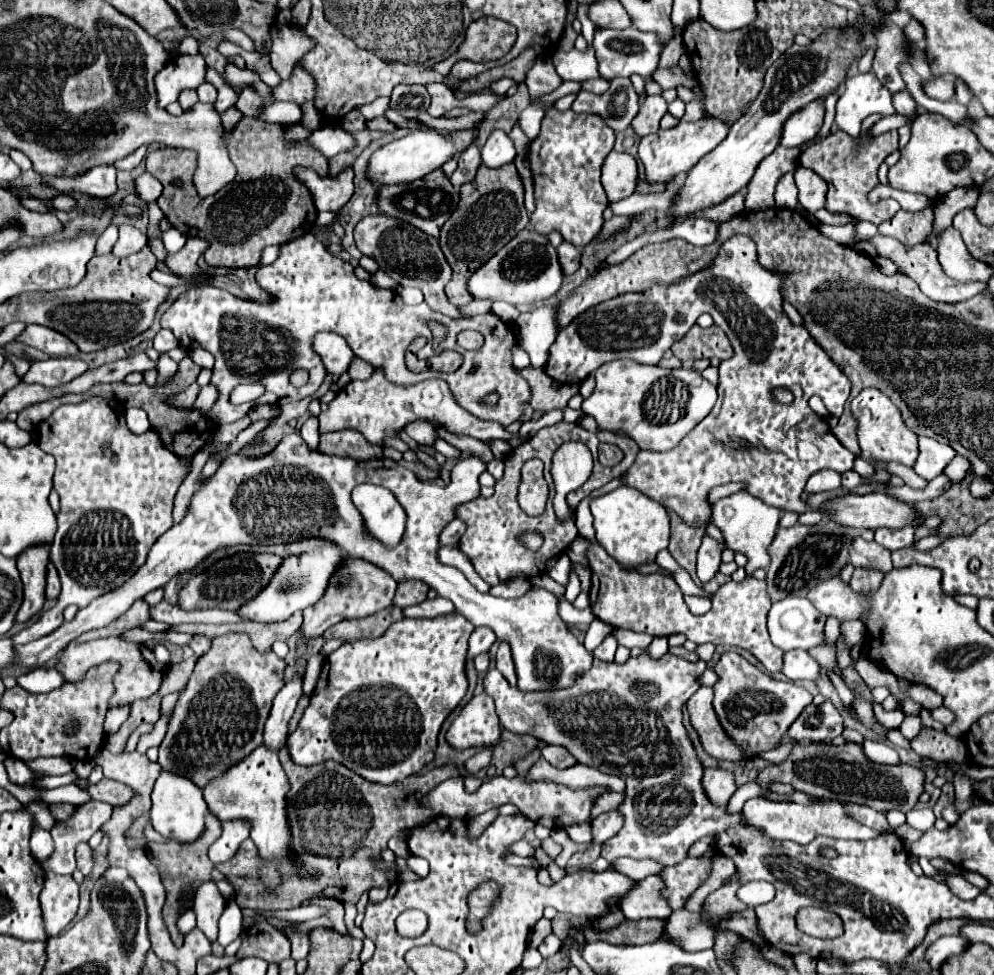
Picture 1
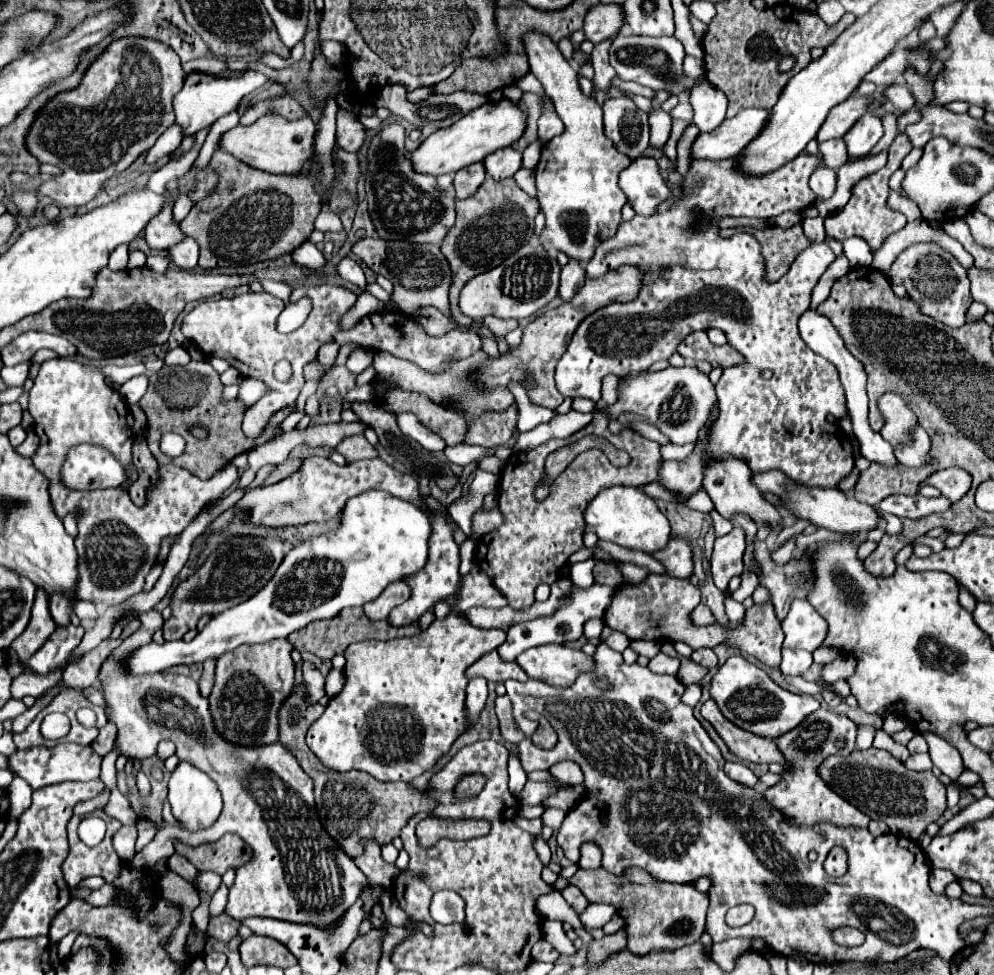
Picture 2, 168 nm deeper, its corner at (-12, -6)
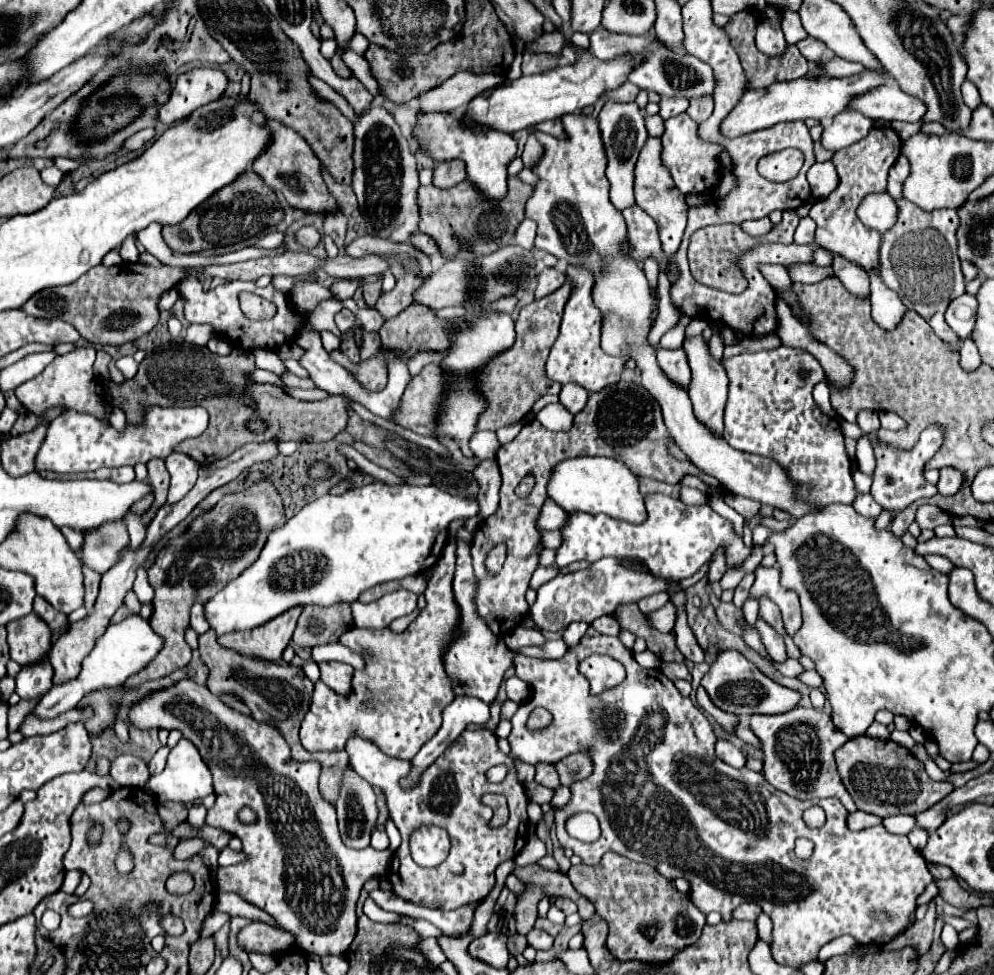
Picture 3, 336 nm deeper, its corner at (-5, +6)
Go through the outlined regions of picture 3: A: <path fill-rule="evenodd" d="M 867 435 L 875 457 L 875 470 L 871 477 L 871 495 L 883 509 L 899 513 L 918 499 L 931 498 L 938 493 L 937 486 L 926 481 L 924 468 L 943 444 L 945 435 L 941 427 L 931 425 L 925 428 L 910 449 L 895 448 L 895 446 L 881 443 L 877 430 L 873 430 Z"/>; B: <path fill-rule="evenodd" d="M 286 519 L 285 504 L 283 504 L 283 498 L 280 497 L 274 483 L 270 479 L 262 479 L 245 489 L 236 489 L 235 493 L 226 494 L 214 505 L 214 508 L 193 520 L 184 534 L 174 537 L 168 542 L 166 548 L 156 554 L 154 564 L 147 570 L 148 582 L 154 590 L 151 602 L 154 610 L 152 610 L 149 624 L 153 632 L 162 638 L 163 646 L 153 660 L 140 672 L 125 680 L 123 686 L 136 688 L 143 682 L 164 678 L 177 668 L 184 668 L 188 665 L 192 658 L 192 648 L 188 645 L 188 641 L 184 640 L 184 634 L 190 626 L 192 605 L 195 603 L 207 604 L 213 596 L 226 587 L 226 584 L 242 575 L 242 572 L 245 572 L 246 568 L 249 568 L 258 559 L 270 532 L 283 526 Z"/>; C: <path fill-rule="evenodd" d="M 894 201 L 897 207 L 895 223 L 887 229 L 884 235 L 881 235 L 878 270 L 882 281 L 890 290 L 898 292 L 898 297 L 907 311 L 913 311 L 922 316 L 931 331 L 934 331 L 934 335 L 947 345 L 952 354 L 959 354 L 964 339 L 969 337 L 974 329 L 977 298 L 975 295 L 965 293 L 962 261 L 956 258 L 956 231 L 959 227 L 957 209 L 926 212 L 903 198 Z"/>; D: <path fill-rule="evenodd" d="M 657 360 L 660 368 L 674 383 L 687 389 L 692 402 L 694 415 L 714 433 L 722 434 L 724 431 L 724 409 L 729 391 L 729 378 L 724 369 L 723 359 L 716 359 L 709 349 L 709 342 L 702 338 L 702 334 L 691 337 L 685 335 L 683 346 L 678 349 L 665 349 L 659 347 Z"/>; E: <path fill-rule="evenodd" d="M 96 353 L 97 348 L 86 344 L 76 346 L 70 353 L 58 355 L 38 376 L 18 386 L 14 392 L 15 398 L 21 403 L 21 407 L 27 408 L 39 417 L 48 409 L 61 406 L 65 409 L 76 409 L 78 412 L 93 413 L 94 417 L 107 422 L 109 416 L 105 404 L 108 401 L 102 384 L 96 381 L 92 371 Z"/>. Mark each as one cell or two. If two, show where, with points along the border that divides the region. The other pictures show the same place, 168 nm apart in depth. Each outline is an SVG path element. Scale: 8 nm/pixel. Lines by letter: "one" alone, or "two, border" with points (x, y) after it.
A: one
B: one
C: two, border (964, 293), (956, 297), (947, 306), (944, 313), (947, 325), (962, 341)
D: two, border (681, 346), (685, 351), (687, 366), (690, 371), (687, 388)
E: one

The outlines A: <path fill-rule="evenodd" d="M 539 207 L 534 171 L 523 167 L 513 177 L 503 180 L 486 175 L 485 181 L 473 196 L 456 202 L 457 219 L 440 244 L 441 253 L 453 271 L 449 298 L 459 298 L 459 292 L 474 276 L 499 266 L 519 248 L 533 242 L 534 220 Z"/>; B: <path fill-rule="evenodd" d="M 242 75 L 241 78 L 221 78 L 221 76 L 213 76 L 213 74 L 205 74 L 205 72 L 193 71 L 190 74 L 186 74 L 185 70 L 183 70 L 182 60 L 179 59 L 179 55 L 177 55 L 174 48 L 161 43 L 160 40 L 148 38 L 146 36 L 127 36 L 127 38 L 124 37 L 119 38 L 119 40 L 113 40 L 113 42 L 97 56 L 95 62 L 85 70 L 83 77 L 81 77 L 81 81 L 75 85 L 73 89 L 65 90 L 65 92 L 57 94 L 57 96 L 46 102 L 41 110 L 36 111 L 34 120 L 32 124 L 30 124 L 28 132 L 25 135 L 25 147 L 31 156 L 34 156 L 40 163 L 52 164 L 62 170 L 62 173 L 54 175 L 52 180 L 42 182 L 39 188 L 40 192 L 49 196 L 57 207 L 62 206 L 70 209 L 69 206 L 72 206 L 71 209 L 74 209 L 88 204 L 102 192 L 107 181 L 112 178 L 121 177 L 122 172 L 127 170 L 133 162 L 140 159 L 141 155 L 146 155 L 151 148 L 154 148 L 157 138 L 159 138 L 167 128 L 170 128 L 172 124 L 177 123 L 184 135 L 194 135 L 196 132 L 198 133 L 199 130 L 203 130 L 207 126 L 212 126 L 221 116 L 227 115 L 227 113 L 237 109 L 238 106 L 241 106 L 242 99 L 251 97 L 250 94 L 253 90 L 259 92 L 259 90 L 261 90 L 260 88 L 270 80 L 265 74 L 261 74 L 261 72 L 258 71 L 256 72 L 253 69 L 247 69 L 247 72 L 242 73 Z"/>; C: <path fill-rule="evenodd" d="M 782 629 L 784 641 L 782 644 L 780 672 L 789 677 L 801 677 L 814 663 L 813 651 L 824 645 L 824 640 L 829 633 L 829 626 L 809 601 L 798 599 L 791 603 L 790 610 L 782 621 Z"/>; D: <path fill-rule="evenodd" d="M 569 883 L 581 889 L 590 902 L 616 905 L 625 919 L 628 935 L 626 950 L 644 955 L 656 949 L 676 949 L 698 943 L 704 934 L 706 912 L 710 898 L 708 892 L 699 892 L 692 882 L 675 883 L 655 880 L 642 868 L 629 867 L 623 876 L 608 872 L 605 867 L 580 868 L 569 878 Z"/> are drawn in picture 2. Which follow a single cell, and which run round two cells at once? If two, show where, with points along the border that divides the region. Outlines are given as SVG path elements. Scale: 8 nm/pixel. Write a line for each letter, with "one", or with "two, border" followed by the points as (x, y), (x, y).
A: two, border (514, 177), (514, 181), (524, 191), (535, 197)
B: two, border (186, 74), (180, 90), (171, 100), (176, 122)
C: two, border (782, 648), (805, 649), (811, 653)
D: one

